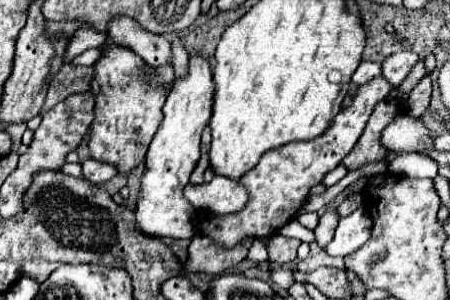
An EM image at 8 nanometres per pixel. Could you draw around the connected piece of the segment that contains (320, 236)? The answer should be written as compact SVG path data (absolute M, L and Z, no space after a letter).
M329 209L321 219L319 219L319 225L315 227L315 239L319 243L319 247L327 247L327 243L333 241L333 233L335 233L335 227L337 227L337 213L335 209Z

